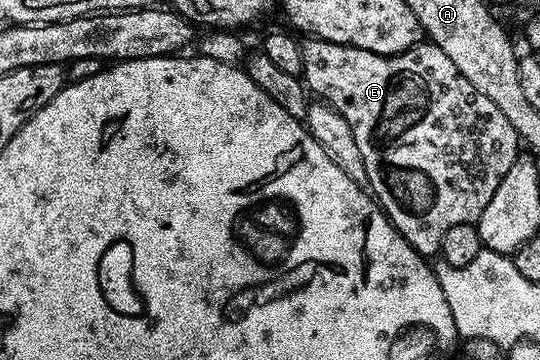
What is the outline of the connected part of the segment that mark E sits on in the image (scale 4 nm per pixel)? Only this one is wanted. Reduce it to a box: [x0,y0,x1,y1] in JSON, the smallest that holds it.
[302,39,520,255]

